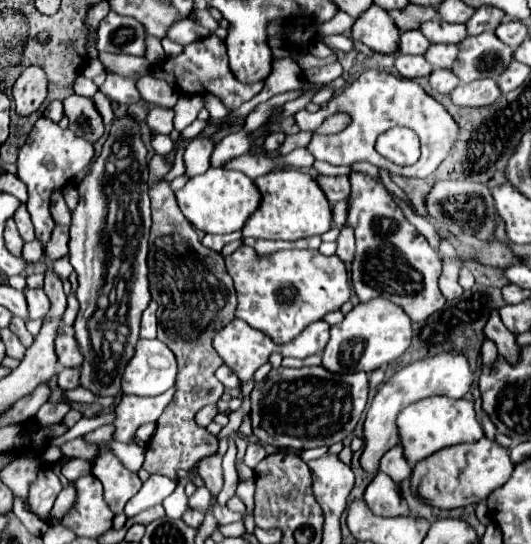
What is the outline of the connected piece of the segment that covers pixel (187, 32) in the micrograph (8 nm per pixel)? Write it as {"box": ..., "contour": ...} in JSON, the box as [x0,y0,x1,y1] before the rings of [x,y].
{"box":[168,18,210,46],"contour":[[[184,18],[184,20],[176,22],[176,24],[168,30],[168,38],[174,40],[174,42],[178,42],[178,44],[182,44],[182,46],[192,44],[192,42],[196,42],[196,40],[200,40],[200,38],[206,38],[208,34],[210,34],[210,30],[198,26],[198,24],[196,24],[194,20],[190,20],[190,18]]]}

